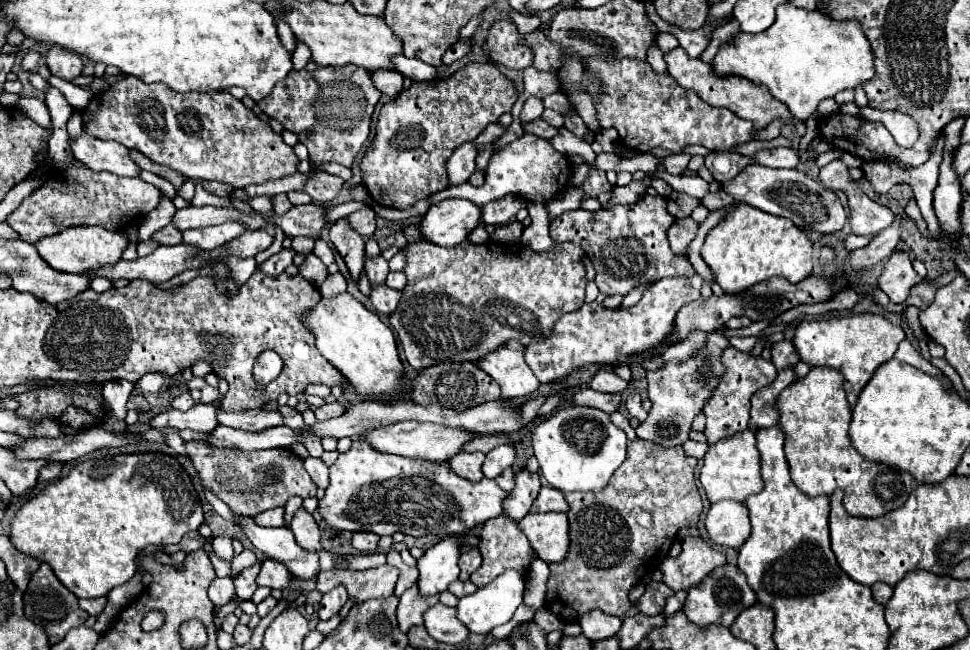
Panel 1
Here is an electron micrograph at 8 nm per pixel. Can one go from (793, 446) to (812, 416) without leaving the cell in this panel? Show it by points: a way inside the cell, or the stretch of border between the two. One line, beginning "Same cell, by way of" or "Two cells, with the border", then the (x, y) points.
Same cell, by way of (799, 438), (816, 427), (823, 421)

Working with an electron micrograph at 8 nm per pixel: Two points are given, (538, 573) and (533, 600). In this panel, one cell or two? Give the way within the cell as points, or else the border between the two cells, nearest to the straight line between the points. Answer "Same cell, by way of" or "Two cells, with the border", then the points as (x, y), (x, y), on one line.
Same cell, by way of (535, 587)

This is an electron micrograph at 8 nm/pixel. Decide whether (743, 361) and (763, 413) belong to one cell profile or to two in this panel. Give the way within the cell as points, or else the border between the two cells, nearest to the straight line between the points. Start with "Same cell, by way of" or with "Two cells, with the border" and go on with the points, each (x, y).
Two cells, with the border (749, 425), (751, 397), (758, 390), (761, 390), (764, 386), (771, 384), (776, 379), (777, 373)

